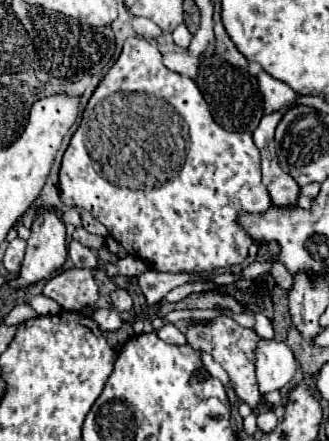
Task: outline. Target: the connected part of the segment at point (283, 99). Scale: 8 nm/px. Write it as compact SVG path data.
M266 72L258 74L258 84L260 84L260 92L264 96L264 112L266 114L272 114L286 106L292 106L296 100L296 92L288 84L272 78Z

